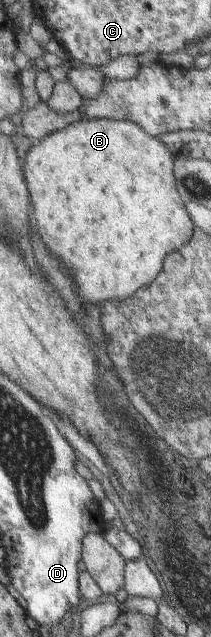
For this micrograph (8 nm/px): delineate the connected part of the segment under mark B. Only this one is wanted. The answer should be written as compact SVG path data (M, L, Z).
M92 118L92 120L86 121L82 119L62 130L56 130L52 134L46 135L39 142L36 141L31 144L23 166L27 187L32 192L32 196L34 196L34 206L36 206L34 216L36 216L38 232L42 234L42 240L46 242L46 246L50 248L50 252L56 258L68 260L68 262L62 262L62 264L72 272L72 278L78 284L80 298L84 298L86 302L102 306L106 302L114 302L116 298L120 298L120 300L132 298L140 288L144 288L148 282L152 282L152 278L160 270L163 270L163 262L166 258L172 252L179 250L180 246L184 246L184 242L188 242L192 238L194 224L192 224L191 216L188 215L186 204L182 204L183 200L180 200L178 188L175 184L175 159L172 157L172 152L168 150L168 146L164 144L163 138L152 138L136 122L112 118Z

